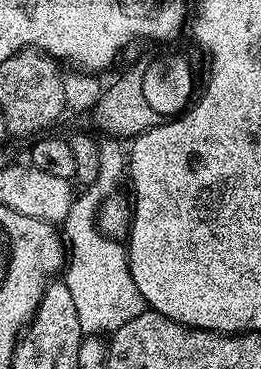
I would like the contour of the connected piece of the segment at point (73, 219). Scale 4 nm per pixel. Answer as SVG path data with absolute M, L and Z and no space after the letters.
M112 136L102 137L99 141L99 172L93 183L84 187L74 197L71 212L67 212L63 223L63 241L67 251L63 281L71 291L75 313L79 315L79 324L85 332L92 331L89 330L92 326L106 332L118 330L123 324L127 324L127 320L135 320L135 316L139 316L147 309L139 288L135 288L128 253L124 249L116 250L113 247L116 245L109 244L109 247L99 247L93 254L93 234L95 235L97 214L106 198L114 193L113 185L120 178L124 179L126 174L126 147Z

